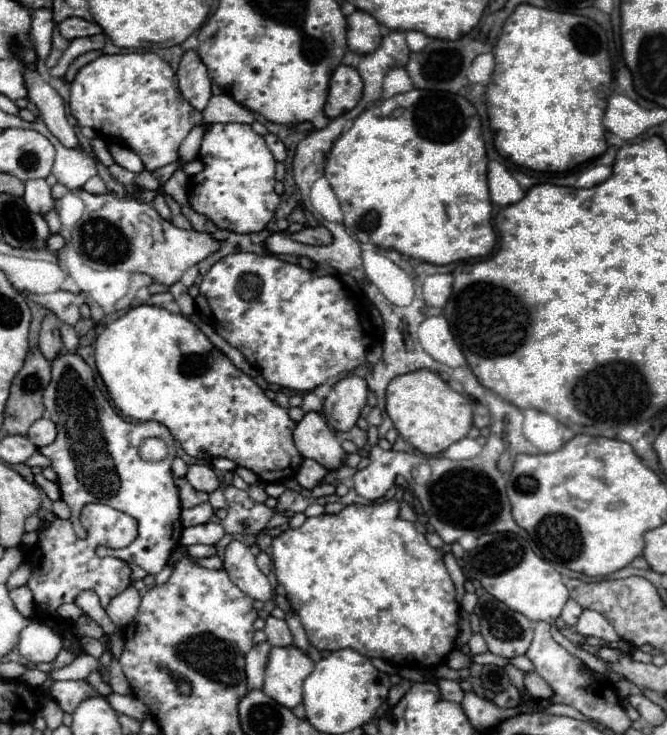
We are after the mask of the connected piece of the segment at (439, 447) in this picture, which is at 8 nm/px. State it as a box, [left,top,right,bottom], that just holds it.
[386,370,472,456]

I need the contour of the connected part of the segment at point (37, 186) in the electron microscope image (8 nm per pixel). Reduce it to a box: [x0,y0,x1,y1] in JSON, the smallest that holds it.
[24,178,54,214]

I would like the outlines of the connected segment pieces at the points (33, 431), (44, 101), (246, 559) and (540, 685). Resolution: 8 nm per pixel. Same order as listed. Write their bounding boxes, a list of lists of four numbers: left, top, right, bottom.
[[28,418,56,448],[26,66,80,148],[224,540,272,602],[524,672,552,698]]

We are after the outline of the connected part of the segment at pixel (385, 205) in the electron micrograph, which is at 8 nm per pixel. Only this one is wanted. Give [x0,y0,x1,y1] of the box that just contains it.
[324,88,497,264]

